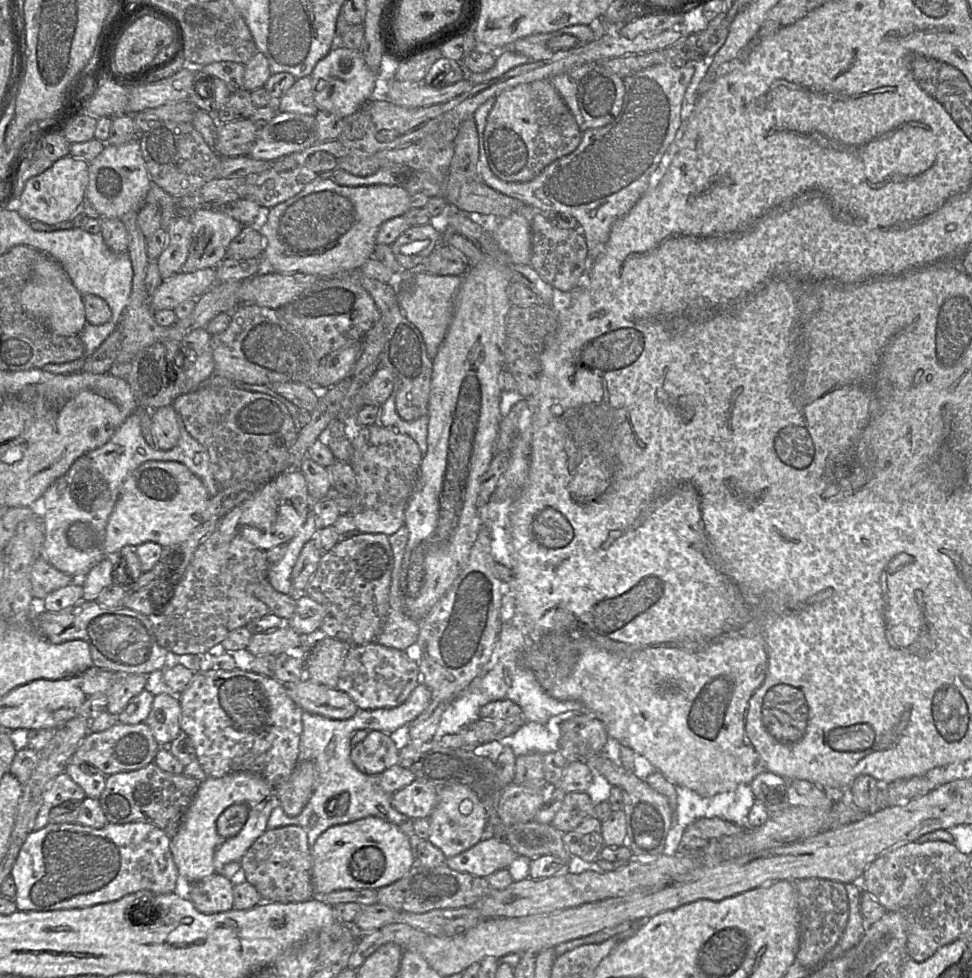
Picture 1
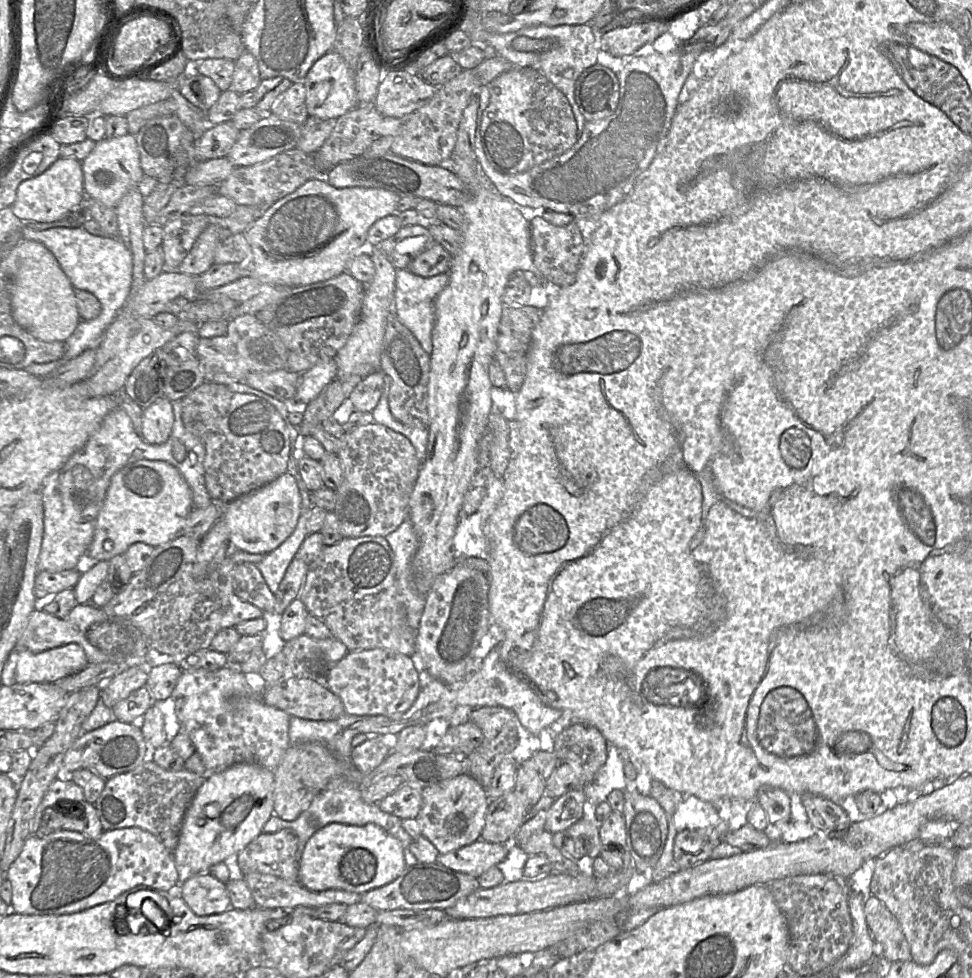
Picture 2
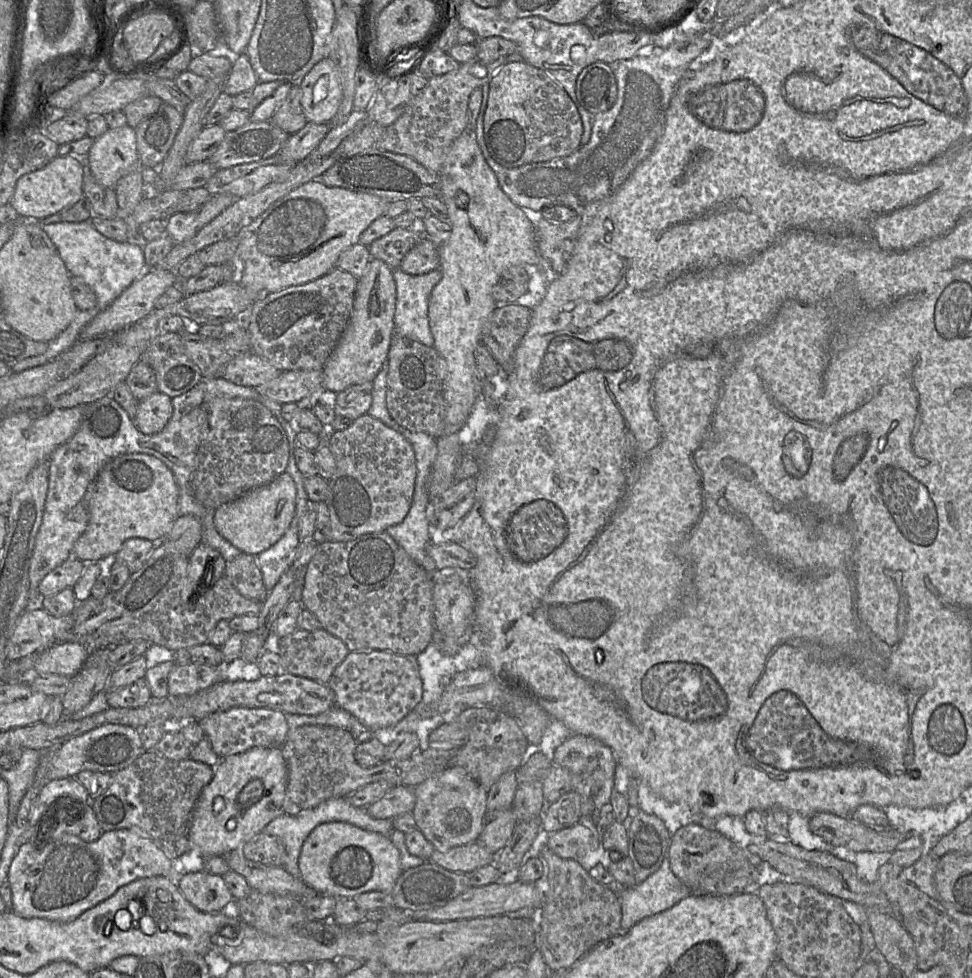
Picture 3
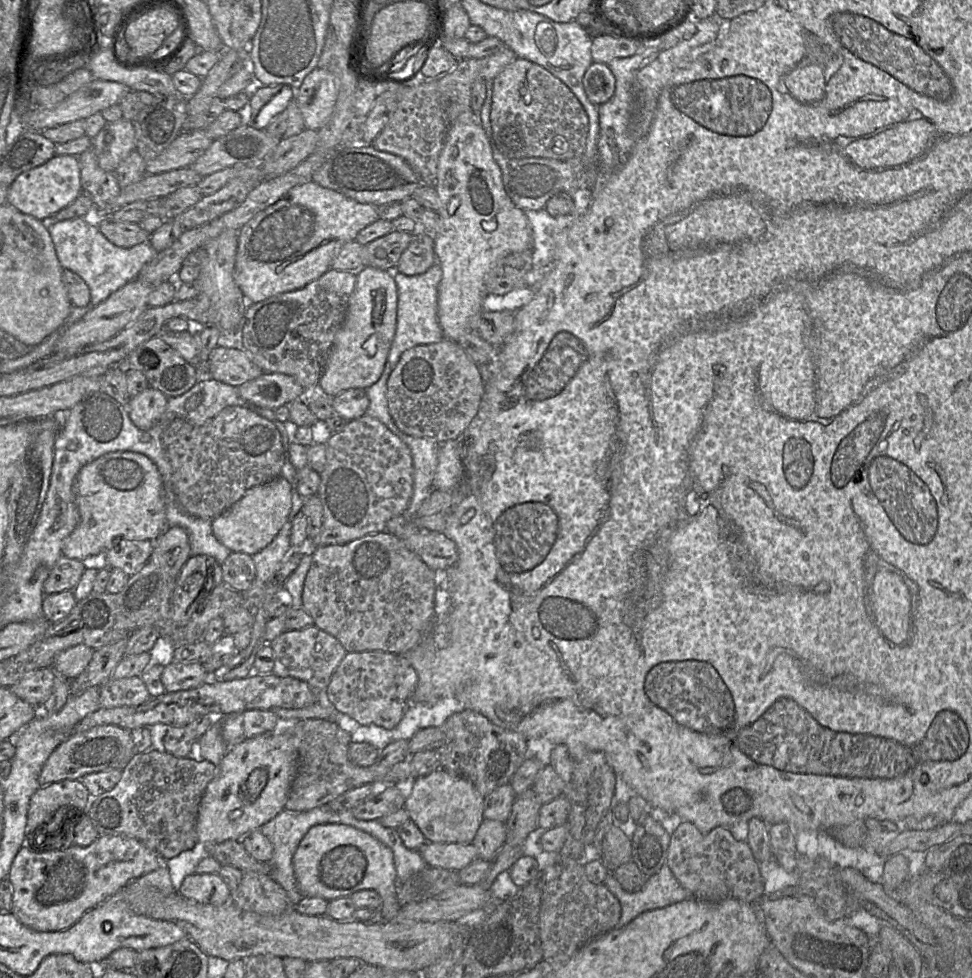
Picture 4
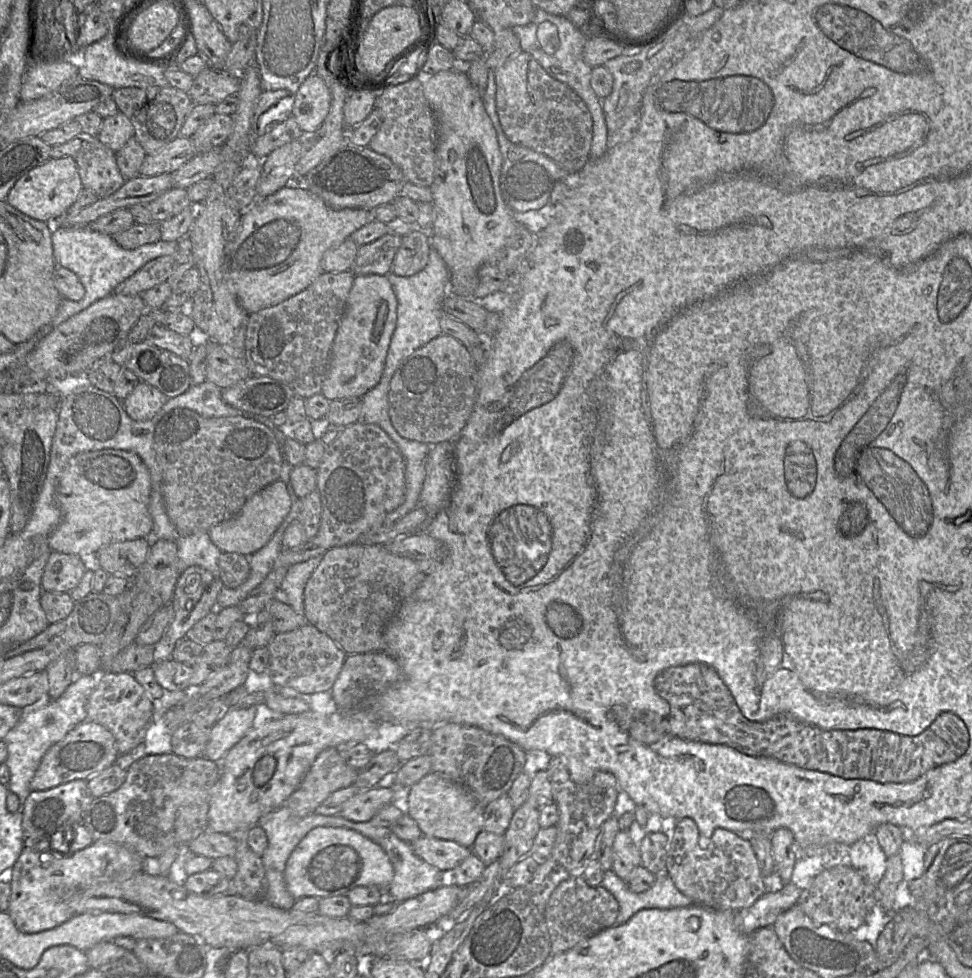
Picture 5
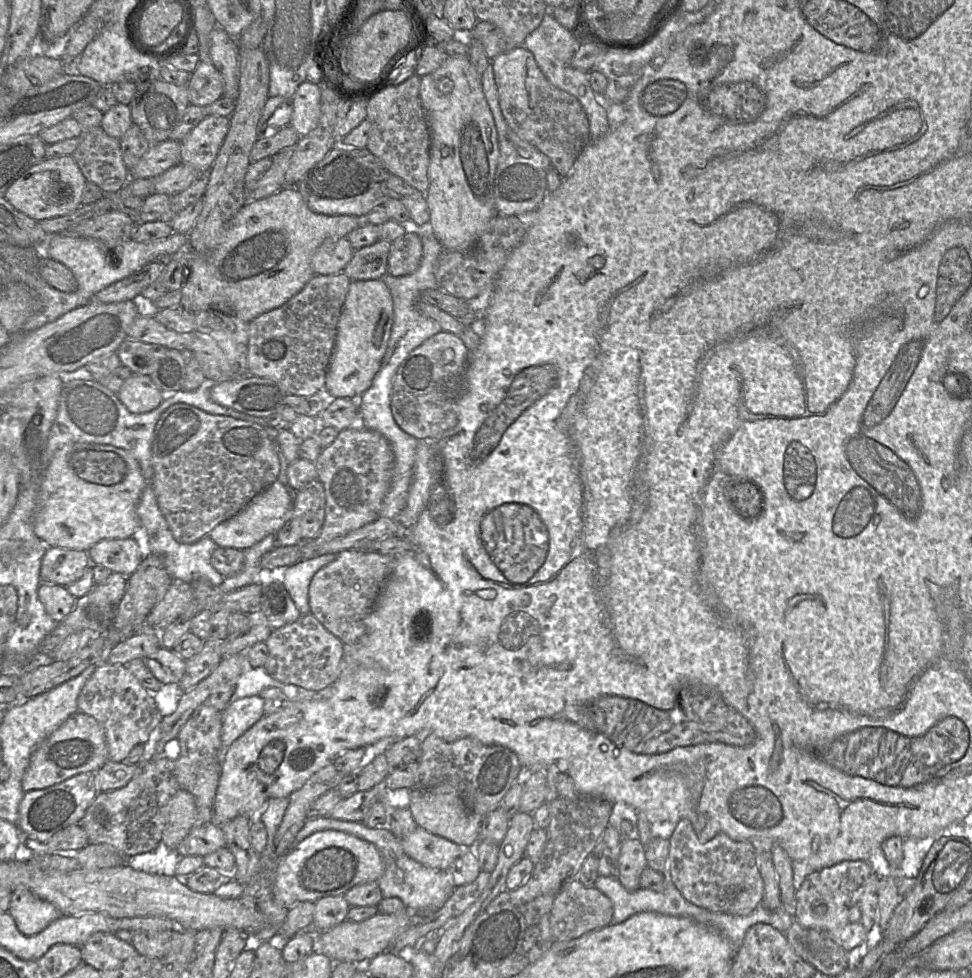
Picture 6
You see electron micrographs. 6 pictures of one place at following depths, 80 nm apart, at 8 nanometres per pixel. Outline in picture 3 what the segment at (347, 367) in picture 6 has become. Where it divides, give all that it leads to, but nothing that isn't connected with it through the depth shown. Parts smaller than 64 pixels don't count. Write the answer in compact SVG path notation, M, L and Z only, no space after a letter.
M371 259L365 273L358 279L353 309L349 323L322 369L322 388L329 394L337 394L346 388L373 381L387 358L394 334L396 284L393 269L379 259Z

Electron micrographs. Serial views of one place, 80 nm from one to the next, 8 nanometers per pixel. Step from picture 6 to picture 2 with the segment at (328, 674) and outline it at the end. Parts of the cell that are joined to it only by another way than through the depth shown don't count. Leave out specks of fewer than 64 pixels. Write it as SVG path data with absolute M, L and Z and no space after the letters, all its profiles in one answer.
M307 634L286 641L282 650L293 676L310 677L324 683L331 666L347 652L346 645L334 637L319 639Z

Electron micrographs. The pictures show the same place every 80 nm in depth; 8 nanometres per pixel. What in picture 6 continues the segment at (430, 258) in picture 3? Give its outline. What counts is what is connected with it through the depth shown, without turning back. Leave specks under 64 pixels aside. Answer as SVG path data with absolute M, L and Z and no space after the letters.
M405 233L391 242L387 273L401 277L413 273L423 256L421 237L417 233Z

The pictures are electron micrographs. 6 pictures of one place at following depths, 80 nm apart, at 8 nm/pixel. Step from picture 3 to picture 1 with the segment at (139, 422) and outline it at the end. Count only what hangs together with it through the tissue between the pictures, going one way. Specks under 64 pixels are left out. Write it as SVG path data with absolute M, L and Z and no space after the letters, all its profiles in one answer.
M172 404L151 411L152 434L157 448L172 449L180 438L177 412Z

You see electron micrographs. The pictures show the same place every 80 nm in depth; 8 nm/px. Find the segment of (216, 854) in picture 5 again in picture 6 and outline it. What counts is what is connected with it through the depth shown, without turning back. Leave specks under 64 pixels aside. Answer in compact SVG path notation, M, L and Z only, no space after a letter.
M213 821L196 825L178 844L176 852L180 856L206 856L226 847L225 837L219 825Z

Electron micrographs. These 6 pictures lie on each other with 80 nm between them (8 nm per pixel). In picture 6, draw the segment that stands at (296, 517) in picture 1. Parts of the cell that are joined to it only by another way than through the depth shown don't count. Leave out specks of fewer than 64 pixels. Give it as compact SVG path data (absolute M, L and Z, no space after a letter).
M276 480L262 492L251 499L242 511L217 525L209 536L219 547L244 550L265 538L271 533L278 532L278 520L292 507L293 498L286 487Z

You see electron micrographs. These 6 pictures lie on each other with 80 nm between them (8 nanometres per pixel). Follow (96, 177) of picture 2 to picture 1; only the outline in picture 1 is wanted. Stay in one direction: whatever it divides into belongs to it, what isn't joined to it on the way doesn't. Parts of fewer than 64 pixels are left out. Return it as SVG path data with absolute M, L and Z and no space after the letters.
M134 138L130 142L118 146L106 144L104 150L89 163L88 170L89 184L86 189L86 196L99 216L121 219L130 211L139 211L146 203L151 178L143 159L139 139Z

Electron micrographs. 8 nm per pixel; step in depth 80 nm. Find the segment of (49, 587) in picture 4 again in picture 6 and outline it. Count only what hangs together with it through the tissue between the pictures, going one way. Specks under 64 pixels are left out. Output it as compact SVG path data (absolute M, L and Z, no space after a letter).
M48 547L42 558L40 580L41 583L66 587L80 579L88 567L91 567L91 562L87 552L58 547Z

